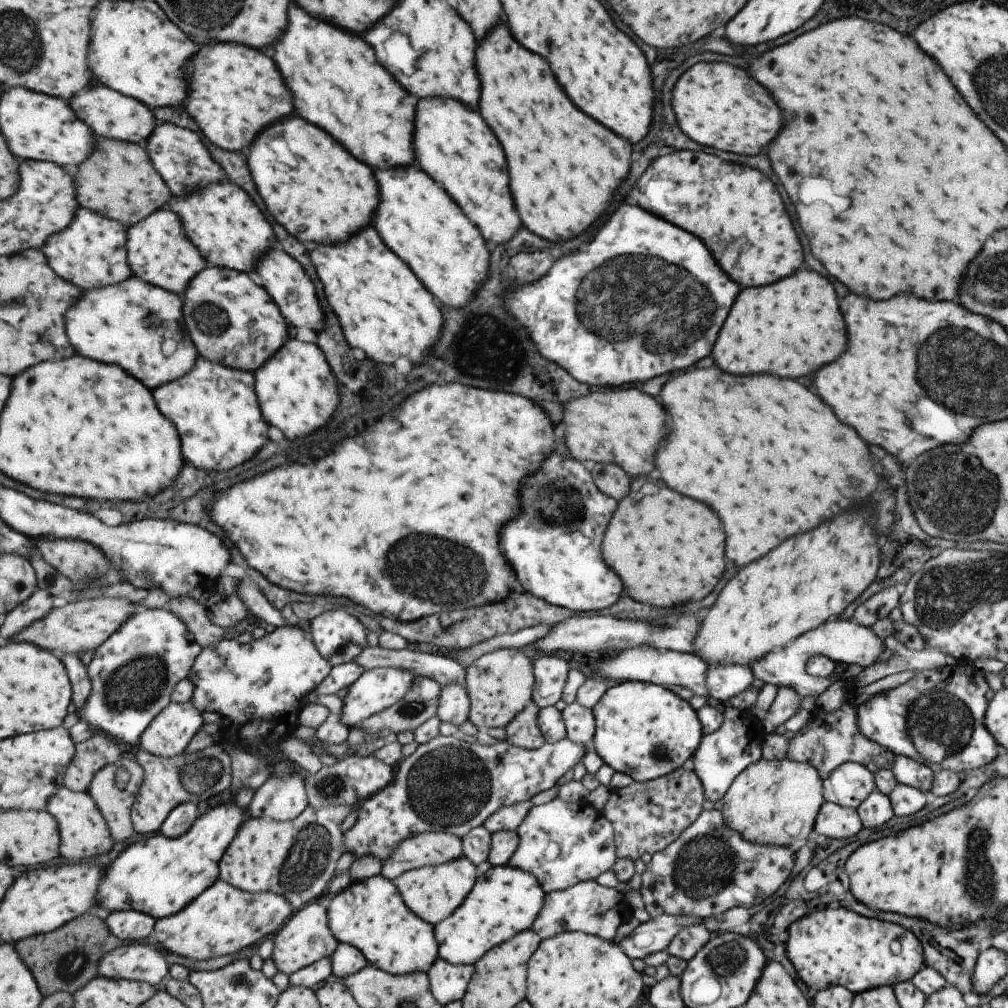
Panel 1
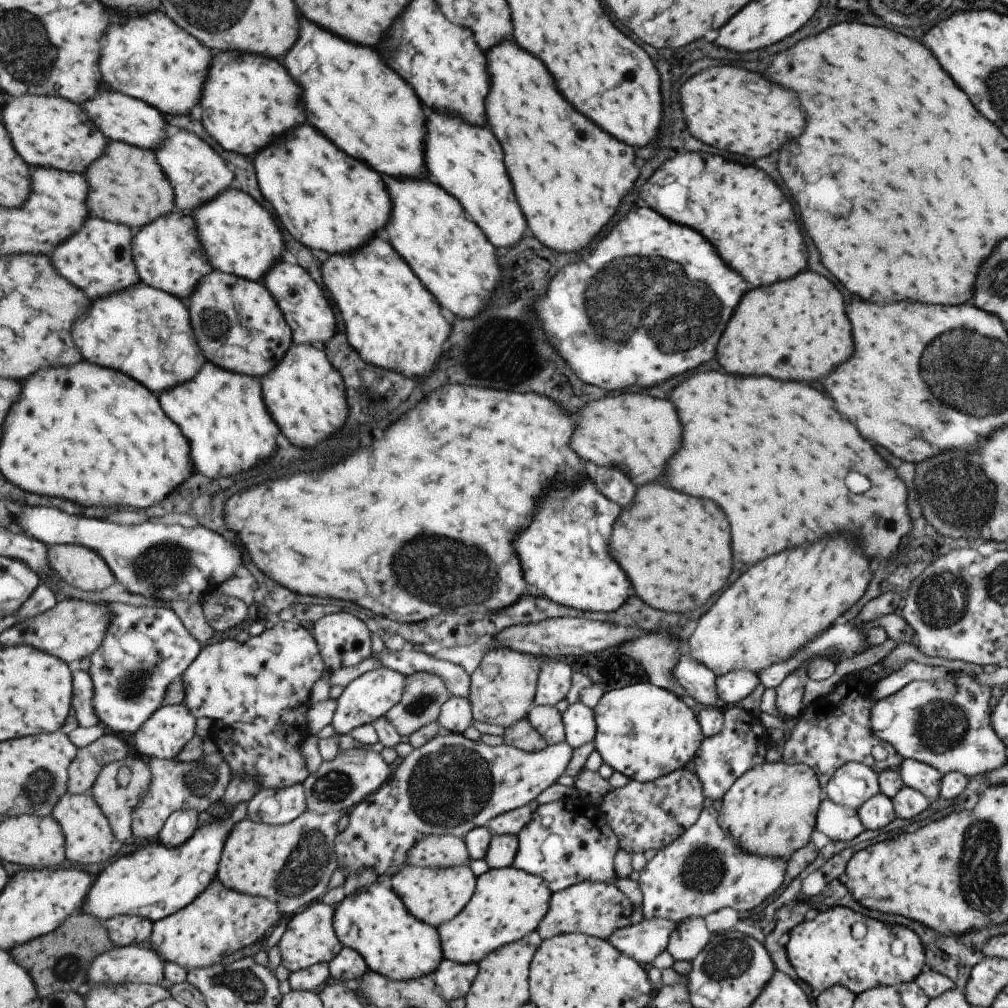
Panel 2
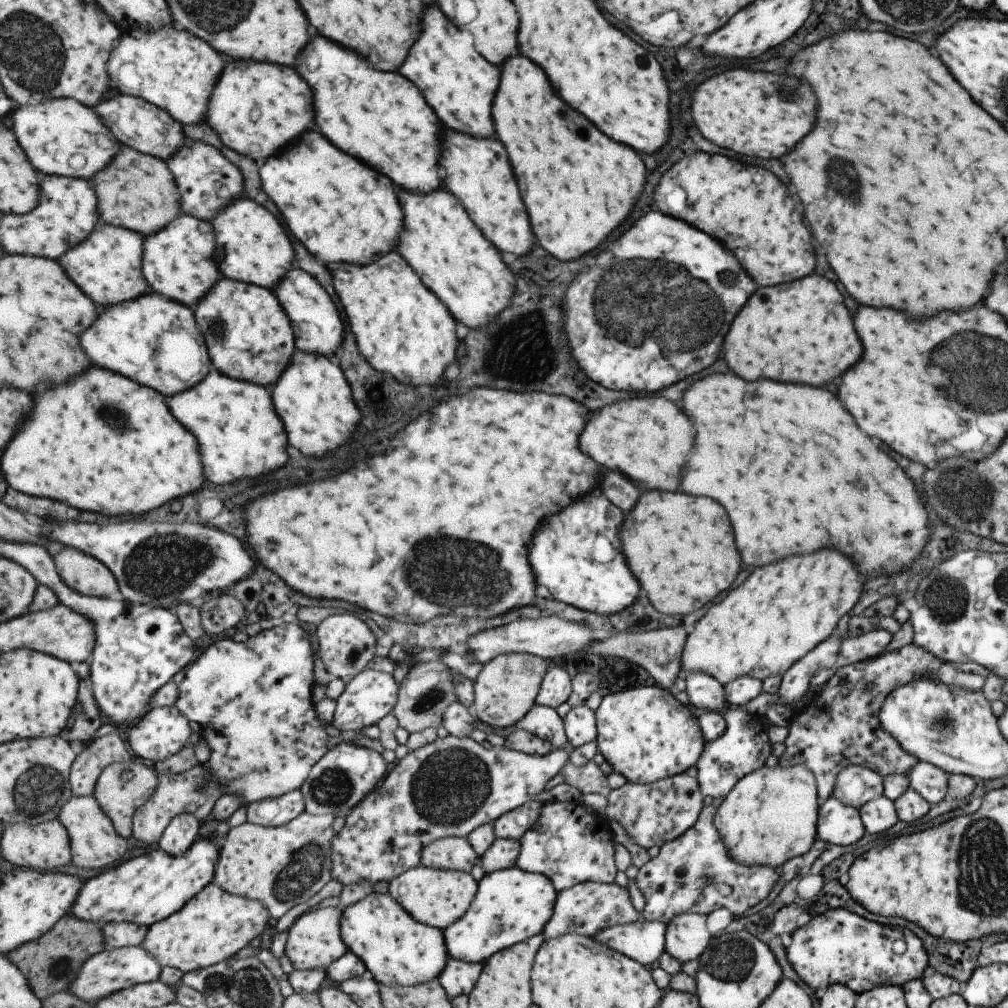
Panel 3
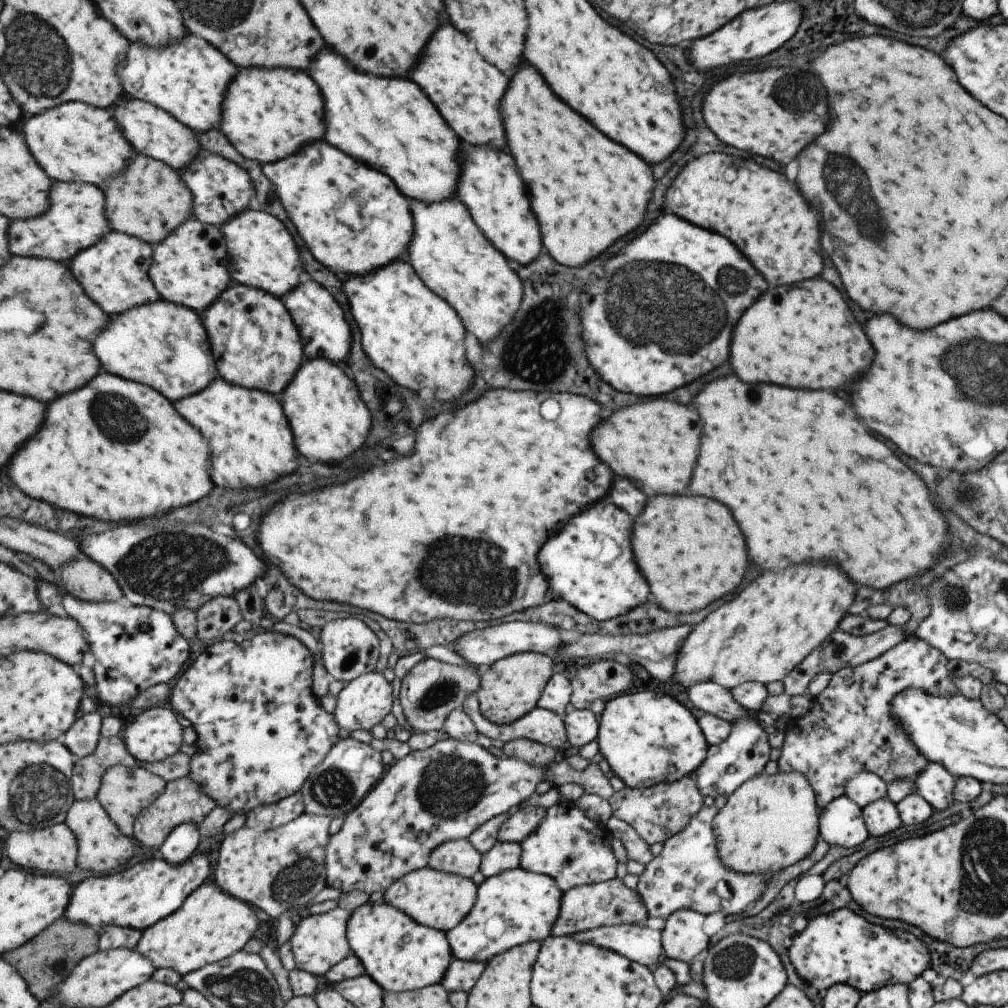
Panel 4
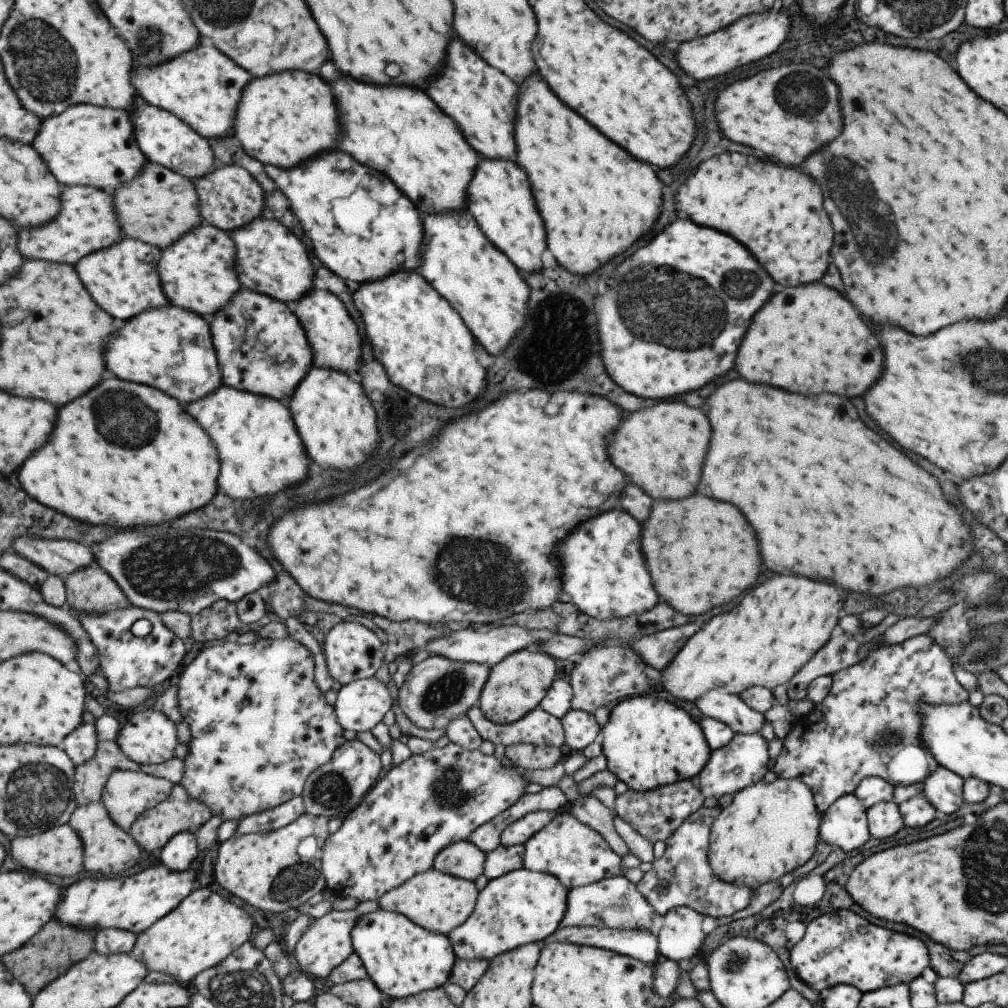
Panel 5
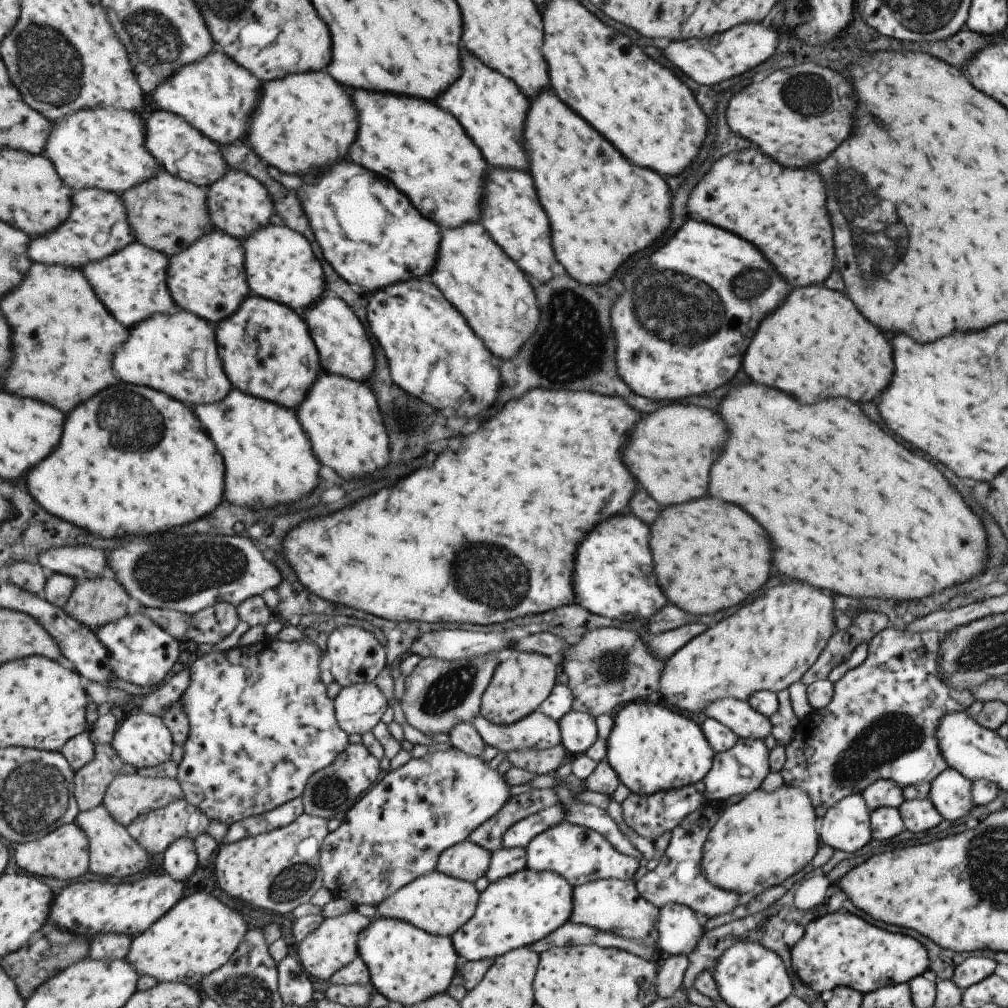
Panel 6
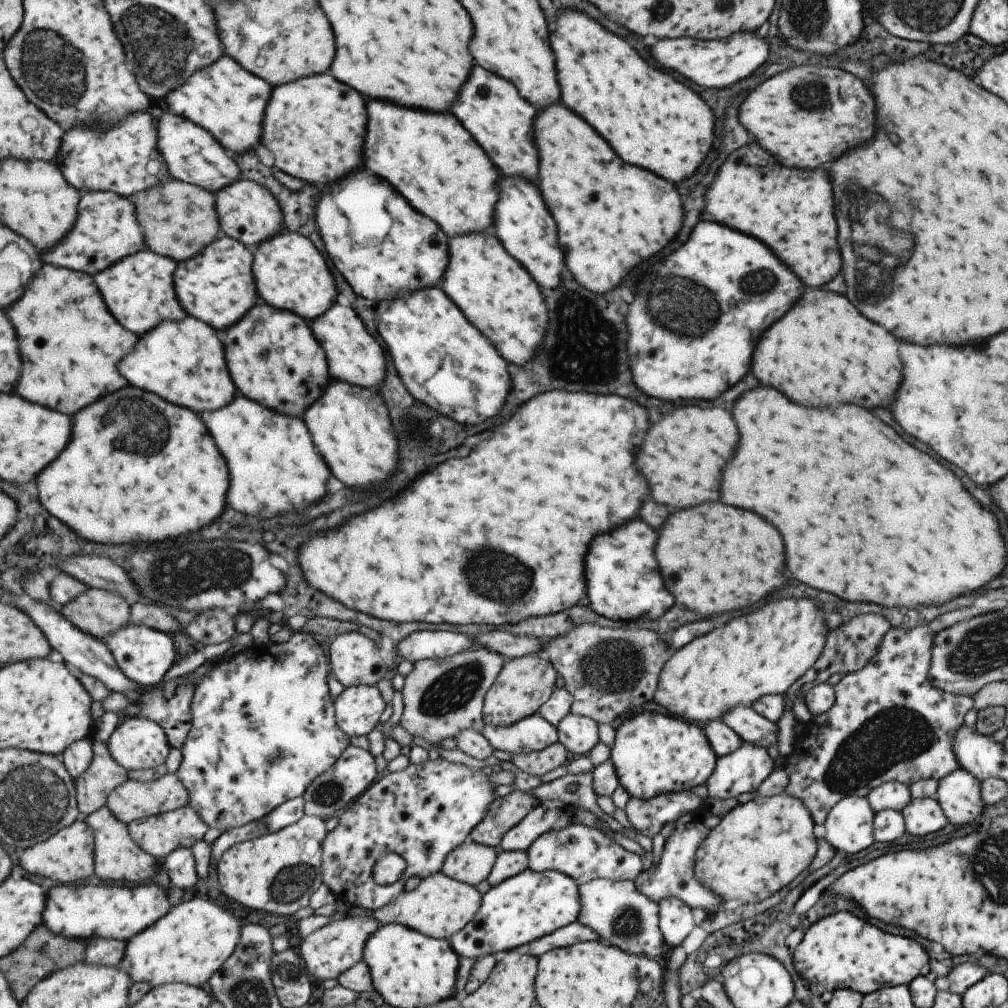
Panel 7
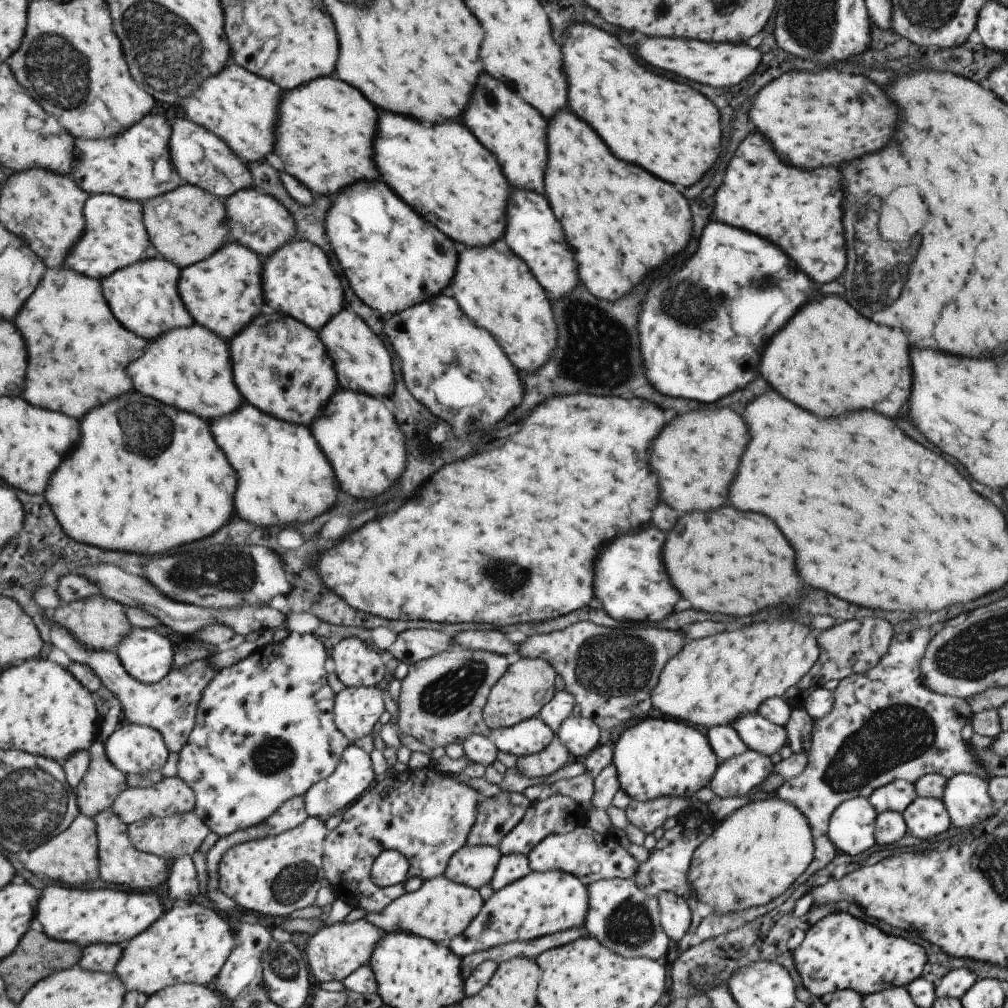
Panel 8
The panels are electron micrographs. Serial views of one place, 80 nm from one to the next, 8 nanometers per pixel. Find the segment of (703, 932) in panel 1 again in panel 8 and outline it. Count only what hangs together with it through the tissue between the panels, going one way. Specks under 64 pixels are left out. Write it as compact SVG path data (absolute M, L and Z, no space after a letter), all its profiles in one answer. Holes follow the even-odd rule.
M669 891L660 892L655 897L658 900L661 928L676 943L688 931L693 914L692 904Z

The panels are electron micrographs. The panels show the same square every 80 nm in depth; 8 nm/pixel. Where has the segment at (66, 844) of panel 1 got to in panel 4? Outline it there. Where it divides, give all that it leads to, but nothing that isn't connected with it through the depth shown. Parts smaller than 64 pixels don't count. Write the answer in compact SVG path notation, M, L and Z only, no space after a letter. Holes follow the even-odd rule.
M99 799L77 801L68 812L65 823L76 834L80 846L78 866L83 870L110 875L111 872L123 868L135 856L133 838L120 831Z

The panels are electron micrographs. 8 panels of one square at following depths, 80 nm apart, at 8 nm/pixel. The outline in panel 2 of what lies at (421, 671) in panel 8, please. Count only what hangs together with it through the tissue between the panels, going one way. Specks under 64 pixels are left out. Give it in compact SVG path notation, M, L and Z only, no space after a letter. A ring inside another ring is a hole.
M416 672L406 676L404 695L386 717L397 727L400 735L410 737L424 726L437 723L444 704L453 696L442 676L432 672Z

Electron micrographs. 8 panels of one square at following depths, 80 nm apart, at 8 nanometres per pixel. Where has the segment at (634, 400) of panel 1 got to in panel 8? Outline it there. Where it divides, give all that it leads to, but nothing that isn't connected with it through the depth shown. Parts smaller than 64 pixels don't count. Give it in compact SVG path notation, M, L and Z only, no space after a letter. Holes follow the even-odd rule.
M727 408L689 412L669 422L653 440L649 458L659 478L661 500L677 512L705 512L723 506L747 442L749 434L741 416Z

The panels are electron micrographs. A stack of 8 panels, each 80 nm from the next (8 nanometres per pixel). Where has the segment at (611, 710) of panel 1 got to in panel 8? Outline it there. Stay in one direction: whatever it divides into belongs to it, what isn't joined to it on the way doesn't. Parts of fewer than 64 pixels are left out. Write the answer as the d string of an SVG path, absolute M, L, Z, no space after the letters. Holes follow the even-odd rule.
M669 718L640 720L639 723L626 728L623 732L617 732L617 739L611 747L612 763L616 768L620 789L629 798L641 802L659 797L689 798L708 784L719 763L703 730Z

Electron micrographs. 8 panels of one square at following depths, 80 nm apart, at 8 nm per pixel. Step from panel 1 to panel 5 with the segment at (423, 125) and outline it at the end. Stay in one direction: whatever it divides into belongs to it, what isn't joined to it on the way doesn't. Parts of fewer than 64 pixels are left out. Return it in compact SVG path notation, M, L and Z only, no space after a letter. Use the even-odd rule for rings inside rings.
M483 160L469 186L469 210L477 216L477 222L485 228L489 240L493 240L517 268L527 272L537 272L541 268L539 258L545 250L545 230L535 210L527 176L519 166L503 160Z

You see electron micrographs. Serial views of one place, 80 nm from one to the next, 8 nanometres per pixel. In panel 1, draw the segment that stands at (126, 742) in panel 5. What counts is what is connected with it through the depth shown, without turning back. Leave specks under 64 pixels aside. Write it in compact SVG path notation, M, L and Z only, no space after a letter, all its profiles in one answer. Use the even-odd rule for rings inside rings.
M172 702L144 732L138 749L167 758L185 754L189 743L203 726L201 713L191 702Z

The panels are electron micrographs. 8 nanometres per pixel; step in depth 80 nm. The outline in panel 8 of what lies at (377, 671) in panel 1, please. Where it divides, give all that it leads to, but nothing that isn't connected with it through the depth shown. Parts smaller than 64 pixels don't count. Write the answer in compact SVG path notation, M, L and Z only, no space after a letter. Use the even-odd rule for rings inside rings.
M345 687L336 695L334 716L337 728L352 743L371 735L385 710L383 692L379 688Z

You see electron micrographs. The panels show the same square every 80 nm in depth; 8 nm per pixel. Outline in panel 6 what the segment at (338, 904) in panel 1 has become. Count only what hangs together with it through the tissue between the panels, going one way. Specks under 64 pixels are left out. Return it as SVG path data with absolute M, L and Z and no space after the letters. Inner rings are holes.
M377 914L361 934L358 944L359 956L369 967L371 984L375 990L403 1007L412 1007L447 993L462 964L452 937L429 934L410 922L388 919Z

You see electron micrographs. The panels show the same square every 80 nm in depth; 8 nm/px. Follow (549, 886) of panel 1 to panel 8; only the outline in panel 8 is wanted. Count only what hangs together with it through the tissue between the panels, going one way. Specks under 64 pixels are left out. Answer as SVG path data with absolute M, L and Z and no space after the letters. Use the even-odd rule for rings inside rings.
M587 825L575 828L567 834L547 835L526 854L531 871L542 873L560 870L576 876L584 885L601 879L632 879L638 862L613 838L595 832Z

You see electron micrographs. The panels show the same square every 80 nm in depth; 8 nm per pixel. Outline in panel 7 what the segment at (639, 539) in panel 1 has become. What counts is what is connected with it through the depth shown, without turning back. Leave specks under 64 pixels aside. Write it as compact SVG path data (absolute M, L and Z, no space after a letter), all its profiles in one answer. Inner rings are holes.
M721 502L701 504L671 514L659 530L659 538L655 544L655 560L665 588L673 594L677 602L681 602L687 610L697 612L699 616L747 608L785 584L783 546L779 546L777 530L765 520L761 520L761 516L737 510L733 506L725 506Z

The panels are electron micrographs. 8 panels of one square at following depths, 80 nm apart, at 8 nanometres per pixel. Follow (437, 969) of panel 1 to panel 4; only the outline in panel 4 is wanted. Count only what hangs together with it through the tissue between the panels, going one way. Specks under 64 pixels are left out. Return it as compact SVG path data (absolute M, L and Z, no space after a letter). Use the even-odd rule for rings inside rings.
M454 958L442 983L449 992L465 991L469 994L477 981L482 978L487 966L488 963L481 961L464 961Z

